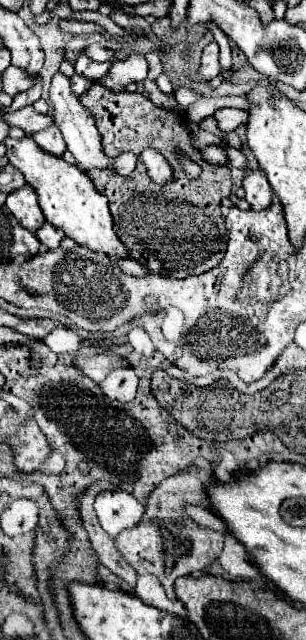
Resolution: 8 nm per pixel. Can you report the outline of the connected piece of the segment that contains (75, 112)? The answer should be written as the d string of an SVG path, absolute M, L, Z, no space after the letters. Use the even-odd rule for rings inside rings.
M56 73L52 77L52 83L50 83L50 105L52 105L52 119L54 119L54 125L60 129L64 141L66 141L66 147L70 149L70 153L76 157L78 165L88 171L88 169L96 169L96 167L114 167L120 175L128 175L132 173L132 169L136 167L136 161L138 157L134 153L126 153L126 155L120 155L118 159L106 159L106 155L102 153L102 143L100 143L100 133L92 121L92 115L80 105L78 97L72 93L70 89L70 81L68 77Z

